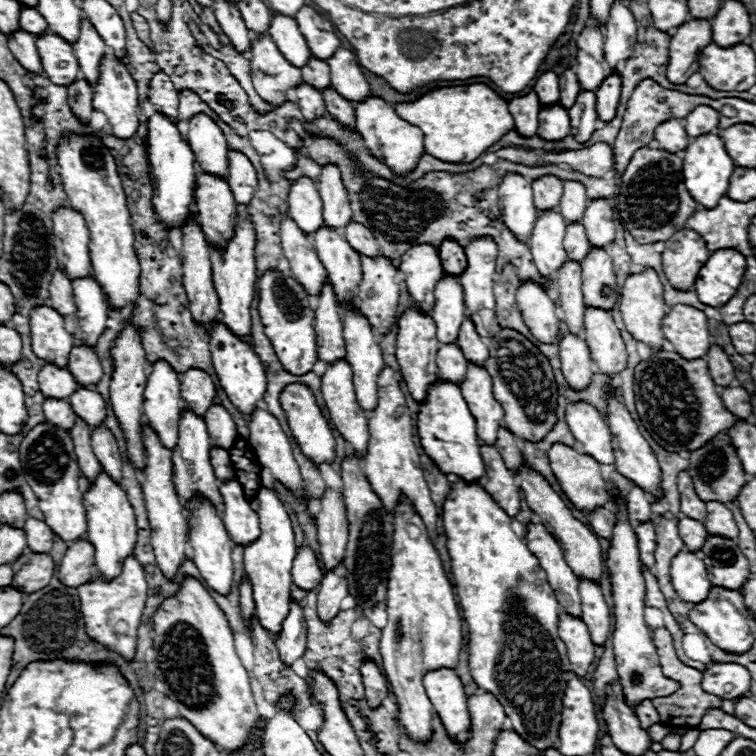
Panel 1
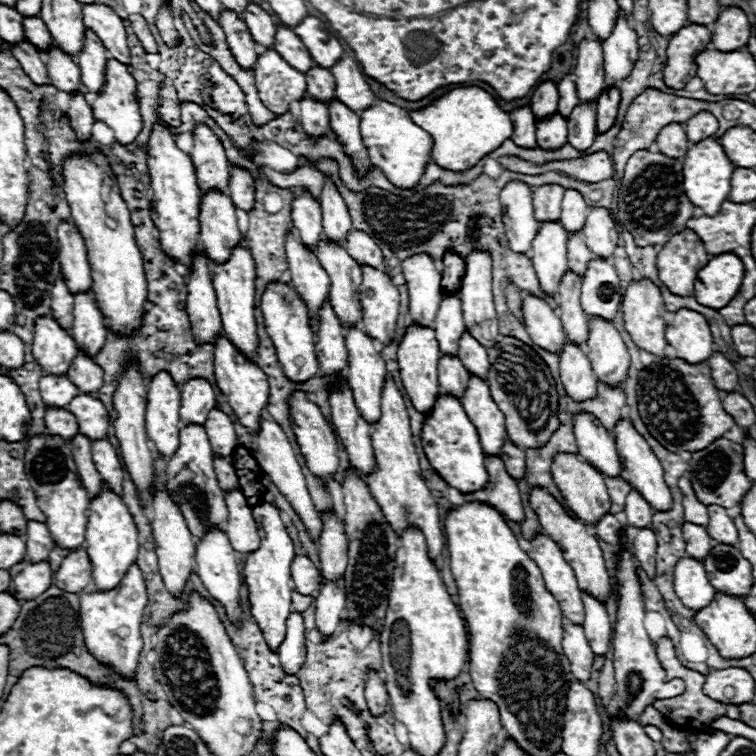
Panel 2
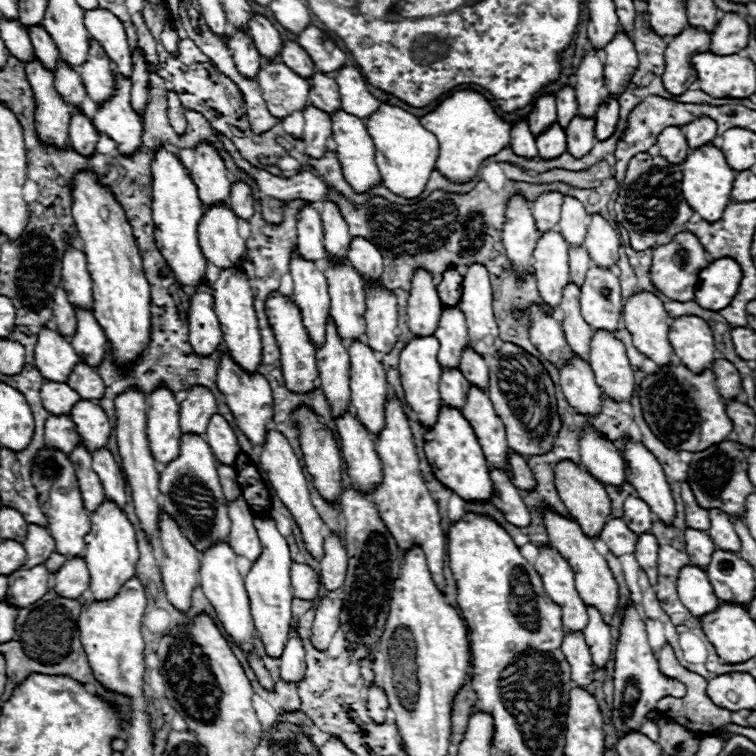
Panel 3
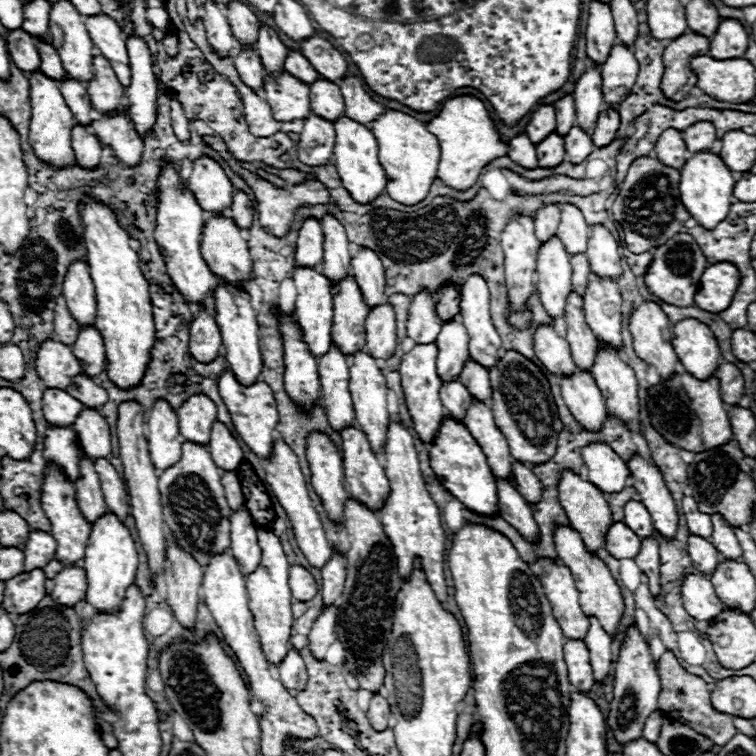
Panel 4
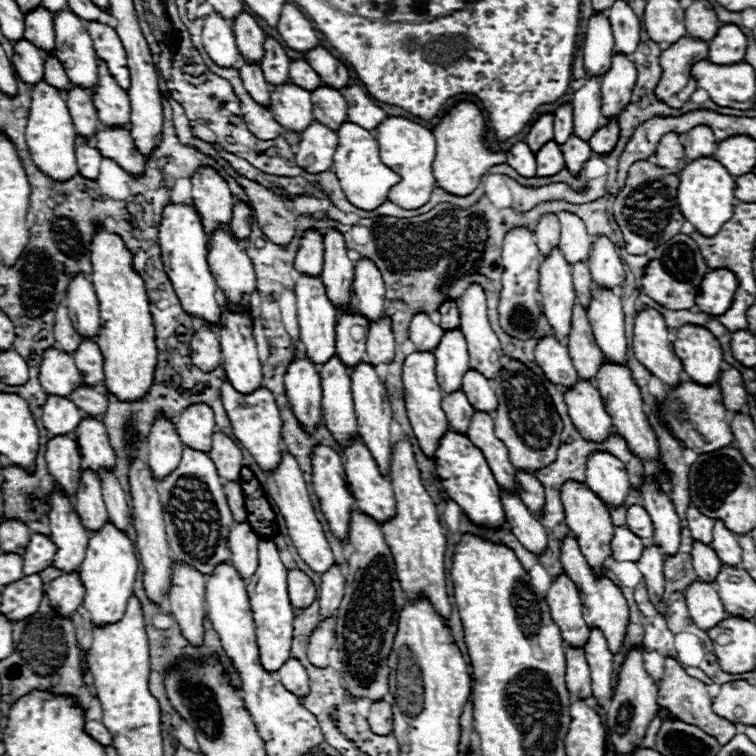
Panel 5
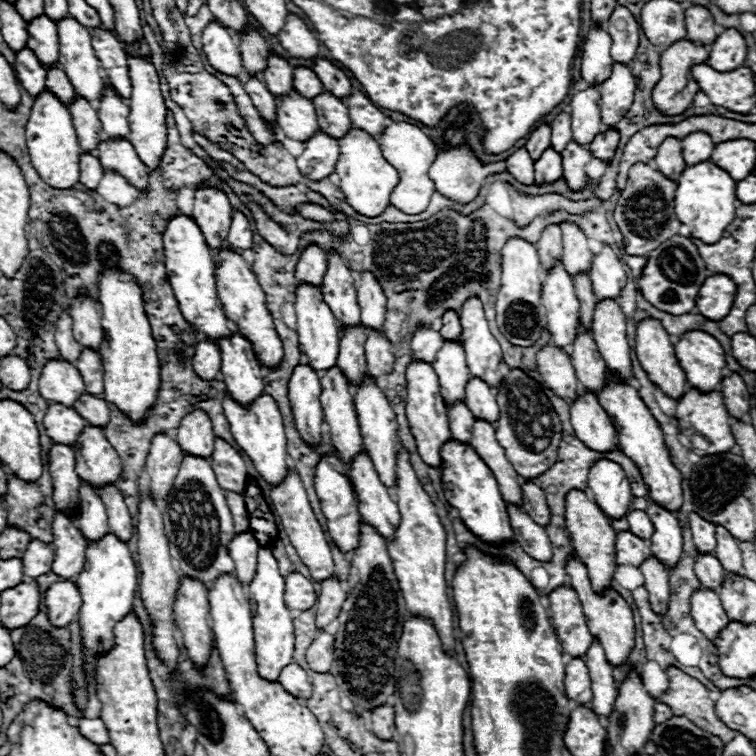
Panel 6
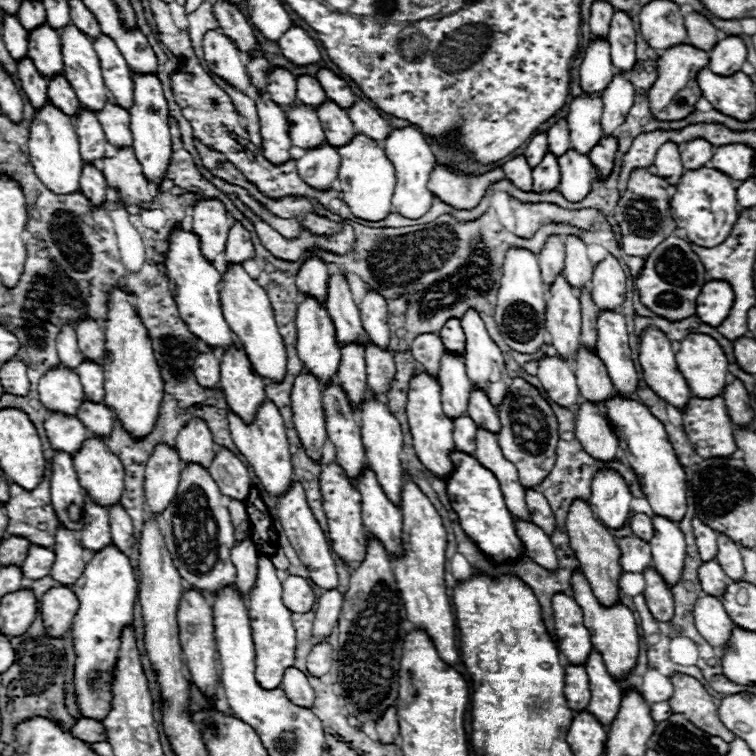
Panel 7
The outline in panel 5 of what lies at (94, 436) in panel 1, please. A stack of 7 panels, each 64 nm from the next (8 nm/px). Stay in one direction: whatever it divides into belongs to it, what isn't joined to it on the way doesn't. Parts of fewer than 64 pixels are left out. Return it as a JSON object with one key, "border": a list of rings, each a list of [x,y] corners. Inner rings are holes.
{"border":[[[102,468],[98,474],[100,474],[100,482],[102,482],[102,496],[104,496],[104,502],[108,508],[108,516],[120,530],[126,532],[126,526],[132,520],[130,508],[126,502],[126,494],[112,472]]]}

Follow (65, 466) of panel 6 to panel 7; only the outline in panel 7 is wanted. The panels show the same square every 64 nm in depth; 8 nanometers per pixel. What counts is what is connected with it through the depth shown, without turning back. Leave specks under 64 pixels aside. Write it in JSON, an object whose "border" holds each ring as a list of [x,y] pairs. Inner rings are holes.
{"border":[[[54,452],[50,494],[58,520],[70,530],[82,530],[80,514],[84,508],[84,490],[80,488],[72,456],[68,452]]]}

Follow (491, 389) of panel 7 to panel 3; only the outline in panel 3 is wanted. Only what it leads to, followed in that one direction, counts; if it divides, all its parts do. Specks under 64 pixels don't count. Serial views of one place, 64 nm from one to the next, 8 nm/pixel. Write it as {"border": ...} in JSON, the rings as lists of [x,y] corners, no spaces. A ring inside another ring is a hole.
{"border":[[[470,264],[470,268],[464,274],[462,280],[462,296],[460,296],[460,310],[464,312],[466,318],[466,326],[468,326],[468,340],[470,344],[482,354],[494,354],[496,352],[496,344],[494,340],[498,338],[498,324],[494,318],[494,308],[492,308],[492,286],[490,286],[490,276],[488,270],[484,268],[484,264]]]}

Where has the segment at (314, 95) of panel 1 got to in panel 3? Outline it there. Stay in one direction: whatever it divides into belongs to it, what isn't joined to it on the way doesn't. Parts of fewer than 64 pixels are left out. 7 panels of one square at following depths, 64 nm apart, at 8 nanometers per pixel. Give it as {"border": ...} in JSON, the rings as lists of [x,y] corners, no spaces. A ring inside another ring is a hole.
{"border":[[[308,104],[308,108],[304,108],[302,114],[304,114],[304,120],[306,120],[304,134],[302,134],[304,150],[318,158],[326,150],[326,142],[332,134],[330,116],[326,112],[320,112],[320,108],[316,108],[312,104]]]}

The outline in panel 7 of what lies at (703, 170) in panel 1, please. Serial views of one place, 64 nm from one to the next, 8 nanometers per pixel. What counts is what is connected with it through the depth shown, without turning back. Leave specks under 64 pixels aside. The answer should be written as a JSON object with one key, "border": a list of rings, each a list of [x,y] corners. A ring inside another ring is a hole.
{"border":[[[702,166],[696,170],[686,170],[682,174],[676,186],[676,194],[672,196],[670,210],[678,228],[686,230],[690,242],[704,248],[712,248],[726,240],[740,212],[740,206],[736,202],[736,188],[738,184],[730,176],[720,174],[716,168]]]}

